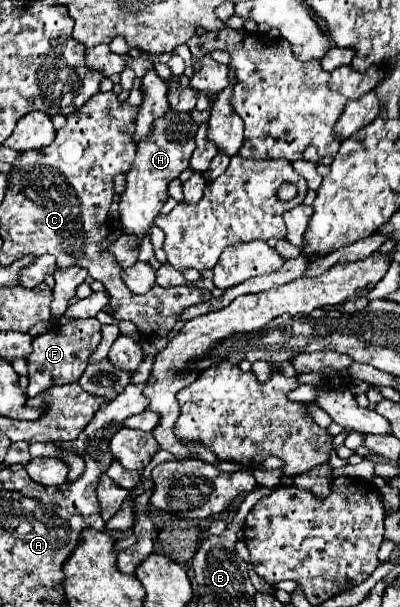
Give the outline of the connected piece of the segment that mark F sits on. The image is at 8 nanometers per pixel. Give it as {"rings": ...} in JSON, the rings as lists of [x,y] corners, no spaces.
{"rings":[[[74,320],[66,326],[52,326],[50,332],[40,334],[32,340],[32,352],[28,354],[28,390],[26,394],[34,398],[42,390],[58,384],[76,382],[78,376],[86,369],[88,358],[94,354],[96,346],[100,344],[100,322],[98,320]]]}

